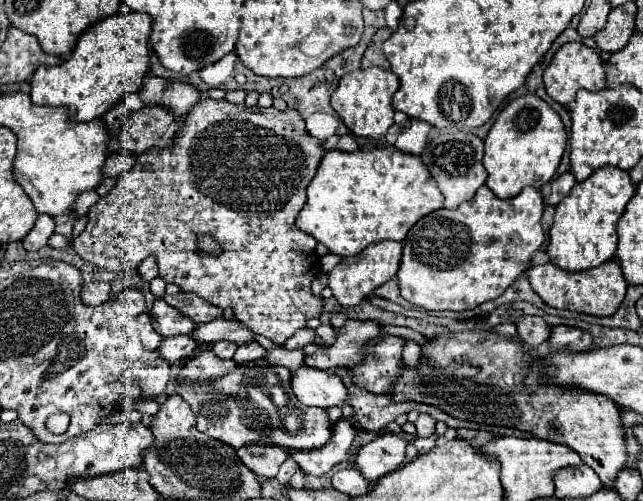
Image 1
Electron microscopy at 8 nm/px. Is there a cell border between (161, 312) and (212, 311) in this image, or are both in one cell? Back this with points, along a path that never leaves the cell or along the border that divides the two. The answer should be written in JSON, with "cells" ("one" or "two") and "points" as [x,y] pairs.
{"cells":"two","points":[[163,299],[166,301],[166,304],[173,306],[182,314],[186,314],[191,321],[197,324]]}

